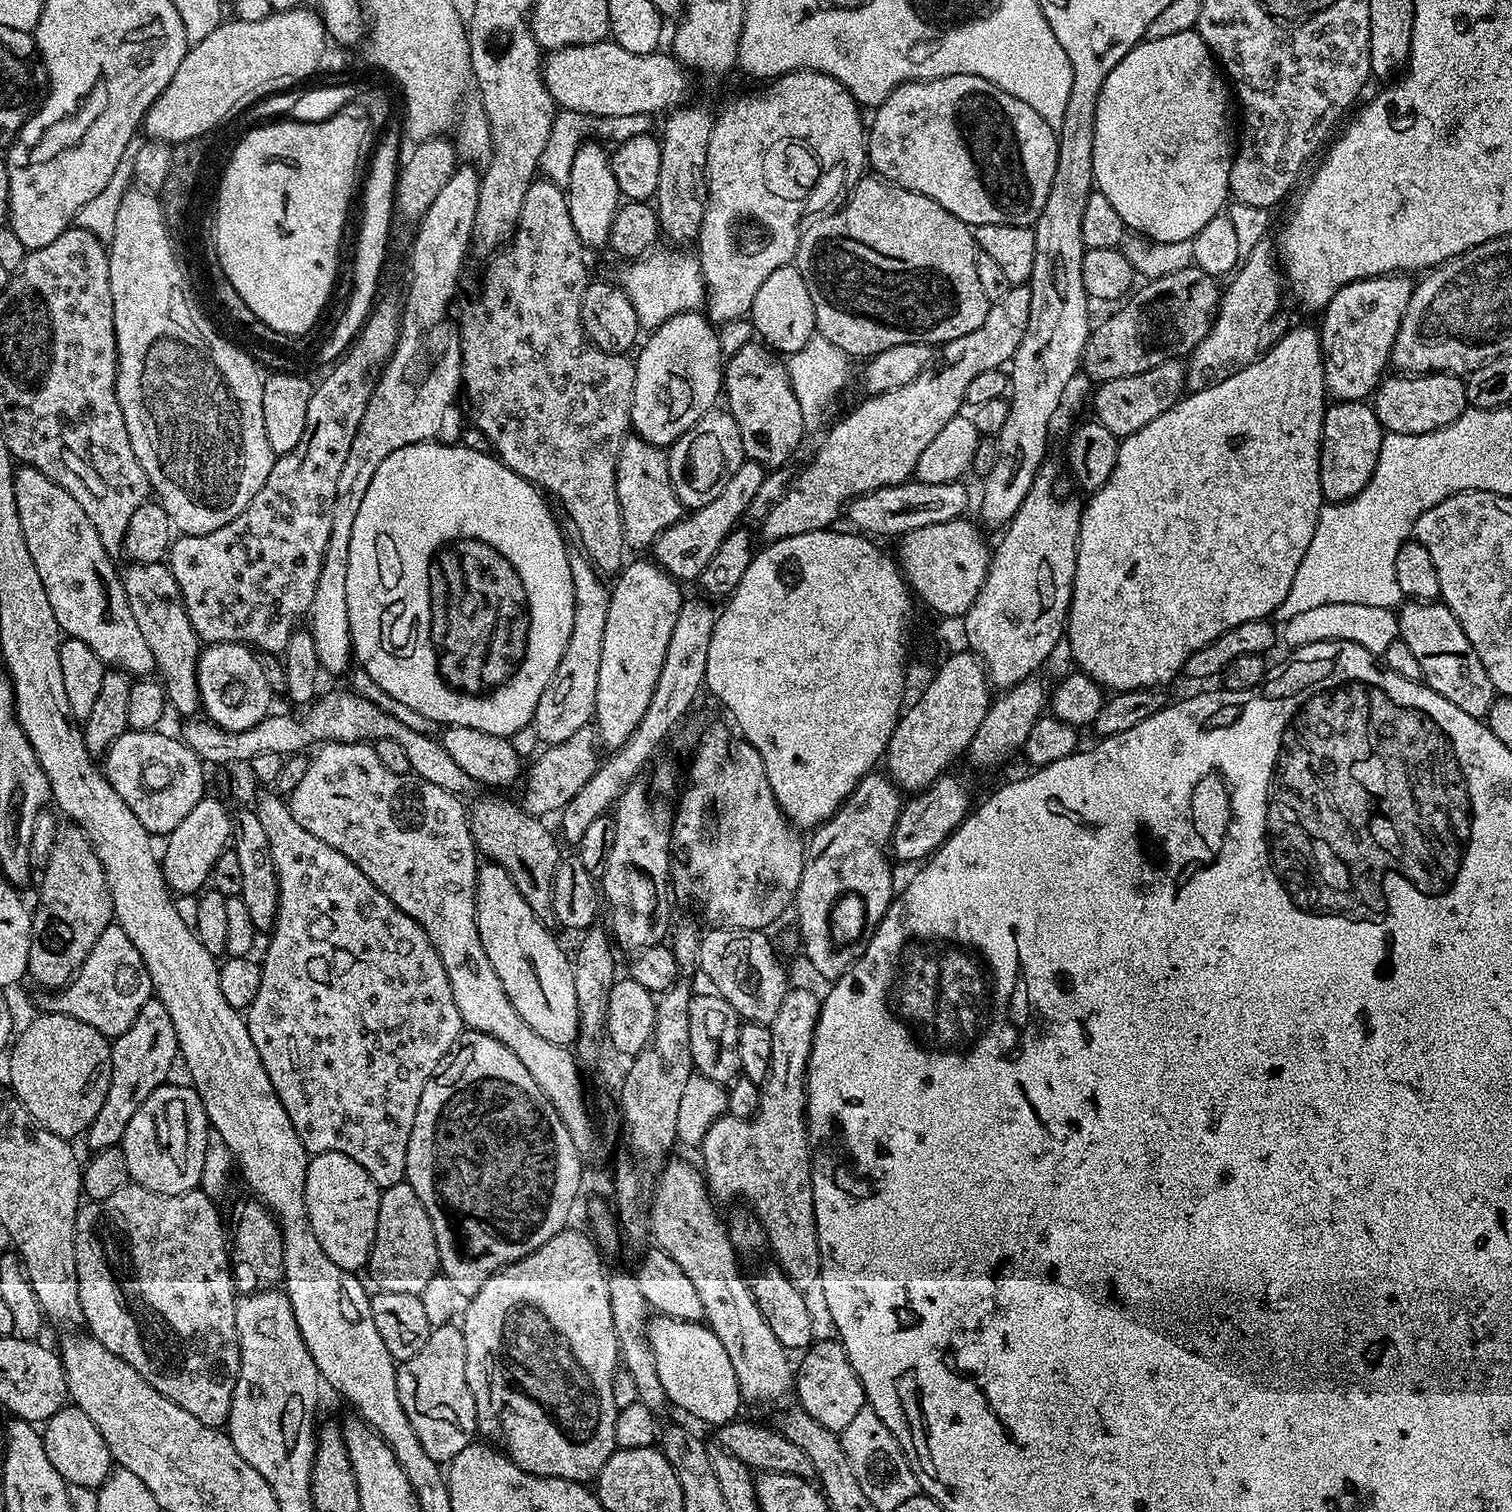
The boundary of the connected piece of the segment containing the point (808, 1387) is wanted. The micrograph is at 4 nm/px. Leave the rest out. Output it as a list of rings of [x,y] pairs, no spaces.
[[[817,1339],[812,1347],[803,1353],[804,1361],[798,1364],[794,1372],[794,1396],[800,1399],[799,1407],[814,1422],[826,1426],[826,1430],[837,1434],[850,1426],[854,1414],[865,1408],[864,1387],[854,1374],[854,1366],[850,1366],[850,1358],[846,1358],[846,1350],[839,1339]]]

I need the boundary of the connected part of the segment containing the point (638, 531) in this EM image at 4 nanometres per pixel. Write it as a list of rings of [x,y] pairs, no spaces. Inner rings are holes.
[[[635,434],[629,435],[618,454],[616,489],[618,506],[622,510],[624,543],[629,549],[651,549],[656,543],[656,537],[677,524],[685,515],[686,509],[680,503],[678,494],[674,494],[674,486],[670,482],[667,451]]]

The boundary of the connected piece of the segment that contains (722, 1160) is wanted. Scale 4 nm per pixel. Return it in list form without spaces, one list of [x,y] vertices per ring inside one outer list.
[[[789,987],[786,998],[782,1002],[781,1009],[771,1022],[772,1041],[774,1042],[774,1054],[770,1056],[770,1074],[766,1078],[766,1082],[760,1085],[760,1108],[756,1111],[755,1116],[750,1120],[742,1118],[734,1118],[727,1114],[719,1116],[710,1126],[710,1130],[706,1130],[704,1135],[704,1143],[699,1145],[698,1152],[704,1155],[704,1164],[702,1163],[702,1171],[705,1181],[708,1185],[708,1191],[712,1193],[713,1201],[719,1202],[721,1205],[731,1205],[733,1202],[743,1201],[747,1207],[755,1212],[756,1216],[762,1222],[762,1226],[768,1235],[767,1247],[772,1248],[772,1252],[776,1255],[779,1271],[788,1277],[788,1281],[798,1289],[798,1291],[808,1294],[812,1288],[815,1289],[820,1282],[820,1251],[818,1250],[818,1230],[816,1229],[816,1215],[814,1214],[814,1190],[812,1189],[812,1147],[808,1145],[808,1059],[810,1058],[810,1050],[814,1042],[814,1030],[816,1023],[820,1017],[821,997],[815,996],[808,988]]]

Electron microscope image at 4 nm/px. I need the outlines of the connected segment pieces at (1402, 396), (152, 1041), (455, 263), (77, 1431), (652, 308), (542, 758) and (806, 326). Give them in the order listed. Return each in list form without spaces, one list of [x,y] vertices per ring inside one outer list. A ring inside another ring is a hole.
[[[1450,372],[1392,374],[1381,379],[1374,393],[1376,417],[1385,433],[1430,434],[1450,426],[1469,408],[1464,380]]]
[[[155,998],[144,1003],[142,1010],[138,1010],[138,1018],[130,1022],[121,1036],[111,1041],[111,1047],[109,1089],[102,1108],[86,1131],[87,1147],[92,1150],[114,1148],[123,1141],[130,1118],[134,1118],[134,1114],[138,1114],[138,1106],[142,1106],[142,1102],[146,1102],[146,1098],[150,1098],[150,1094],[154,1094],[154,1090],[169,1079],[168,1071],[175,1060],[177,1063],[180,1051],[178,1038],[174,1034],[174,1022],[170,1022],[170,1013]]]
[[[461,163],[446,182],[446,186],[442,186],[442,191],[434,197],[434,202],[430,202],[430,210],[426,210],[424,217],[415,225],[416,237],[412,240],[412,277],[408,280],[408,297],[405,295],[402,300],[400,337],[396,340],[396,349],[393,350],[392,357],[385,364],[370,394],[366,414],[362,414],[362,422],[354,434],[354,442],[350,442],[350,454],[346,454],[346,462],[342,462],[342,470],[338,474],[334,493],[334,518],[330,521],[330,542],[326,542],[322,570],[318,570],[318,586],[314,586],[314,602],[308,611],[310,621],[312,620],[310,631],[314,638],[314,650],[318,650],[316,664],[320,668],[324,667],[332,676],[342,675],[354,664],[350,610],[346,598],[346,570],[350,566],[350,534],[354,534],[354,521],[358,518],[358,509],[362,506],[362,501],[366,499],[366,490],[370,490],[370,478],[374,478],[374,470],[378,470],[378,466],[382,466],[382,462],[386,462],[386,458],[390,458],[394,450],[402,450],[402,446],[429,442],[450,444],[461,439],[461,433],[466,427],[466,416],[461,404],[460,330],[455,319],[448,320],[448,307],[451,306],[452,299],[456,296],[456,287],[460,284],[464,255],[467,254],[468,248],[470,252],[473,247],[472,231],[474,214],[478,214],[481,173],[477,169],[475,172],[472,168],[475,167],[471,163]]]
[[[63,1406],[58,1409],[43,1425],[42,1435],[50,1463],[68,1484],[78,1483],[97,1489],[111,1474],[114,1461],[110,1450],[102,1434],[98,1434],[98,1426],[94,1426],[94,1422],[90,1422],[90,1418],[86,1418],[80,1408]]]
[[[652,250],[637,259],[624,272],[622,287],[638,314],[641,329],[655,330],[670,318],[683,312],[695,312],[705,303],[706,289],[699,259],[687,256],[687,251],[656,252]]]
[[[592,724],[582,726],[571,738],[566,738],[566,742],[549,744],[527,765],[526,779],[524,784],[524,800],[522,807],[525,812],[532,816],[548,818],[551,812],[559,813],[590,782],[592,775],[596,773],[602,757],[596,753],[598,749],[598,737],[596,729]]]
[[[796,267],[774,270],[774,274],[770,274],[762,286],[758,286],[758,294],[754,294],[752,303],[750,323],[755,335],[767,347],[780,354],[802,350],[802,346],[806,346],[806,342],[817,335],[814,302],[810,302],[810,290],[806,290],[806,282],[802,282],[802,274]]]

